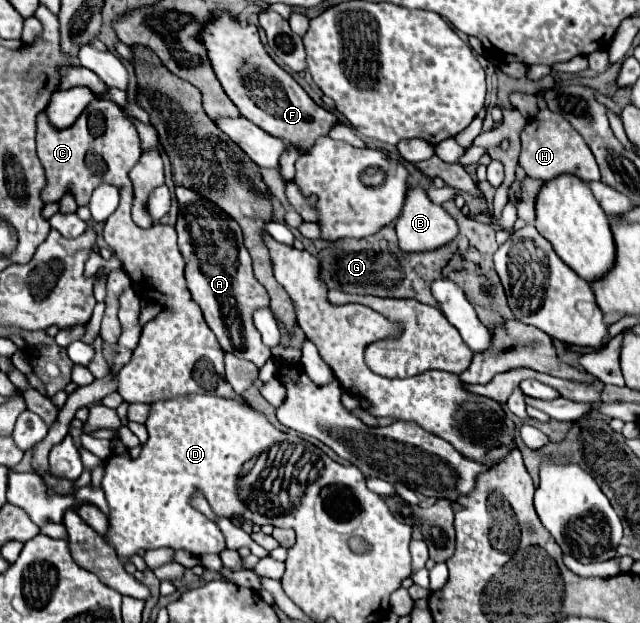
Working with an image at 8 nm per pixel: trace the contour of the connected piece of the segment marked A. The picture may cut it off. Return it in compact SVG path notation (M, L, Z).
M176 188L176 198L180 204L176 222L178 248L186 260L186 280L192 298L202 308L204 320L216 334L224 352L232 352L262 368L272 354L270 348L264 346L252 316L258 308L268 306L270 296L252 274L252 260L244 248L240 226L214 202L188 188Z

